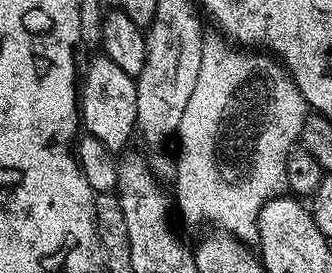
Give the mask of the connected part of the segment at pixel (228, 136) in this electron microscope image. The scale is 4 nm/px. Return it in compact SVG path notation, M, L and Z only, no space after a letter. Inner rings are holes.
M205 38L198 85L194 85L194 94L182 112L178 132L180 156L177 154L174 159L174 203L179 214L181 211L190 222L213 223L216 226L213 228L234 236L245 245L252 245L259 236L256 222L264 207L271 199L281 198L288 191L288 155L297 146L310 108L292 76L271 54L241 49L229 45L223 38L215 38Z

